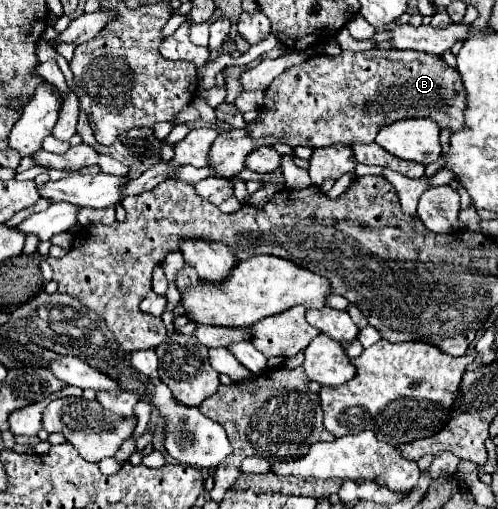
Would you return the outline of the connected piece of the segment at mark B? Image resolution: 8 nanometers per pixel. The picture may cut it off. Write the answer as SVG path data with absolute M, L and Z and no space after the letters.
M376 48L376 50L368 50L368 52L356 52L356 54L354 52L342 52L338 56L326 56L326 54L312 56L310 60L302 62L300 66L292 66L286 72L282 72L278 78L274 78L274 82L266 90L264 106L262 106L262 110L258 112L258 118L252 124L246 124L246 128L242 128L242 130L226 130L212 142L212 148L210 148L210 154L208 154L210 168L214 168L214 176L236 178L238 172L244 170L244 160L250 154L250 150L260 148L260 146L274 146L278 142L288 144L292 148L296 148L296 146L322 148L322 146L330 146L330 144L346 144L346 146L350 146L350 144L372 144L382 126L392 124L396 120L404 120L404 118L432 118L440 128L448 128L450 132L460 130L464 126L464 86L462 86L458 70L450 68L440 56L432 56L432 54L426 54L426 52L400 52L400 50Z

